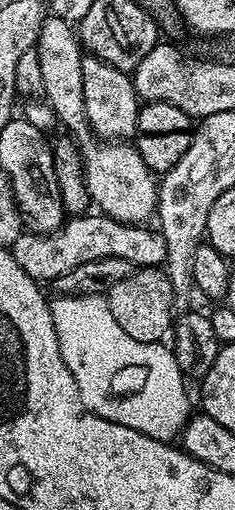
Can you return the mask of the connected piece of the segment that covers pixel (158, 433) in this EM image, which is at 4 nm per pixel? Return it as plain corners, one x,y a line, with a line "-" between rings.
99,293
56,295
51,298
50,304
54,331
58,335
58,351
62,351
62,359
70,375
74,375
74,383
78,383
81,406
89,413
97,413
102,419
110,419
114,423
122,423
122,427
142,431
147,437
175,442
194,406
188,402
188,389
184,386
186,378
171,348
158,341
142,343
138,339
130,339
130,335
118,327
110,312
107,296

